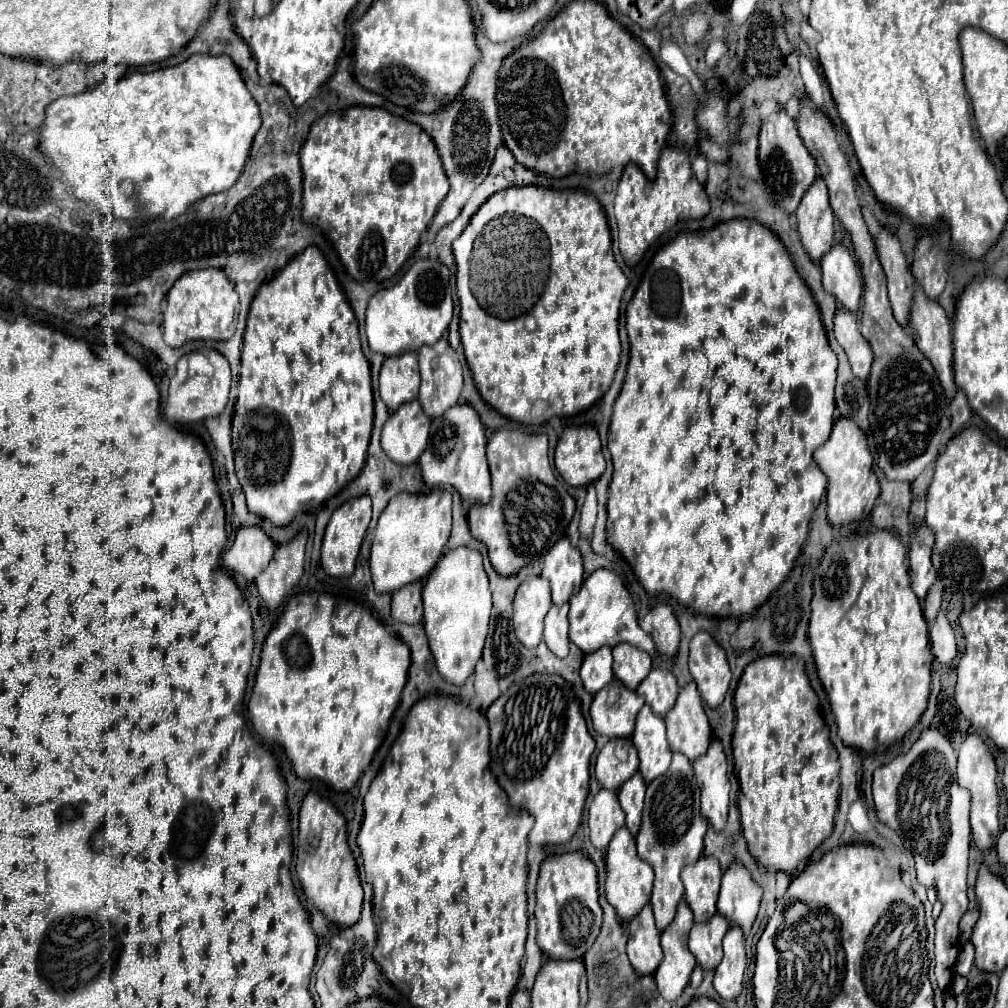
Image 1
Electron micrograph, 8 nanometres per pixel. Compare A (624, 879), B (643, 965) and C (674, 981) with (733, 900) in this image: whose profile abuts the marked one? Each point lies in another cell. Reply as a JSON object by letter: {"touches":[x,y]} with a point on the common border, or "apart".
{"A":"apart","B":"apart","C":"apart"}

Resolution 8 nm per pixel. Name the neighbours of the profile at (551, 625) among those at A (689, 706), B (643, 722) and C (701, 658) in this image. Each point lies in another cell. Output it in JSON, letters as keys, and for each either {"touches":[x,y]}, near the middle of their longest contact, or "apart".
{"A":"apart","B":"apart","C":"apart"}

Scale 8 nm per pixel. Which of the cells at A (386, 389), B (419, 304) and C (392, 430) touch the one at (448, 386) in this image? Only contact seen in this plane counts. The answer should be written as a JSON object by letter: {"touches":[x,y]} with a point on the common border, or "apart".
{"A":{"touches":[419,375]},"B":{"touches":[431,344]},"C":{"touches":[422,410]}}

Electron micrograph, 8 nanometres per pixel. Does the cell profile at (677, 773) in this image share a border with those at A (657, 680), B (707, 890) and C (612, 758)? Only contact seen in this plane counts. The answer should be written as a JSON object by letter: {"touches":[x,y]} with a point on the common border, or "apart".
{"A":"apart","B":{"touches":[681,878]},"C":"apart"}

